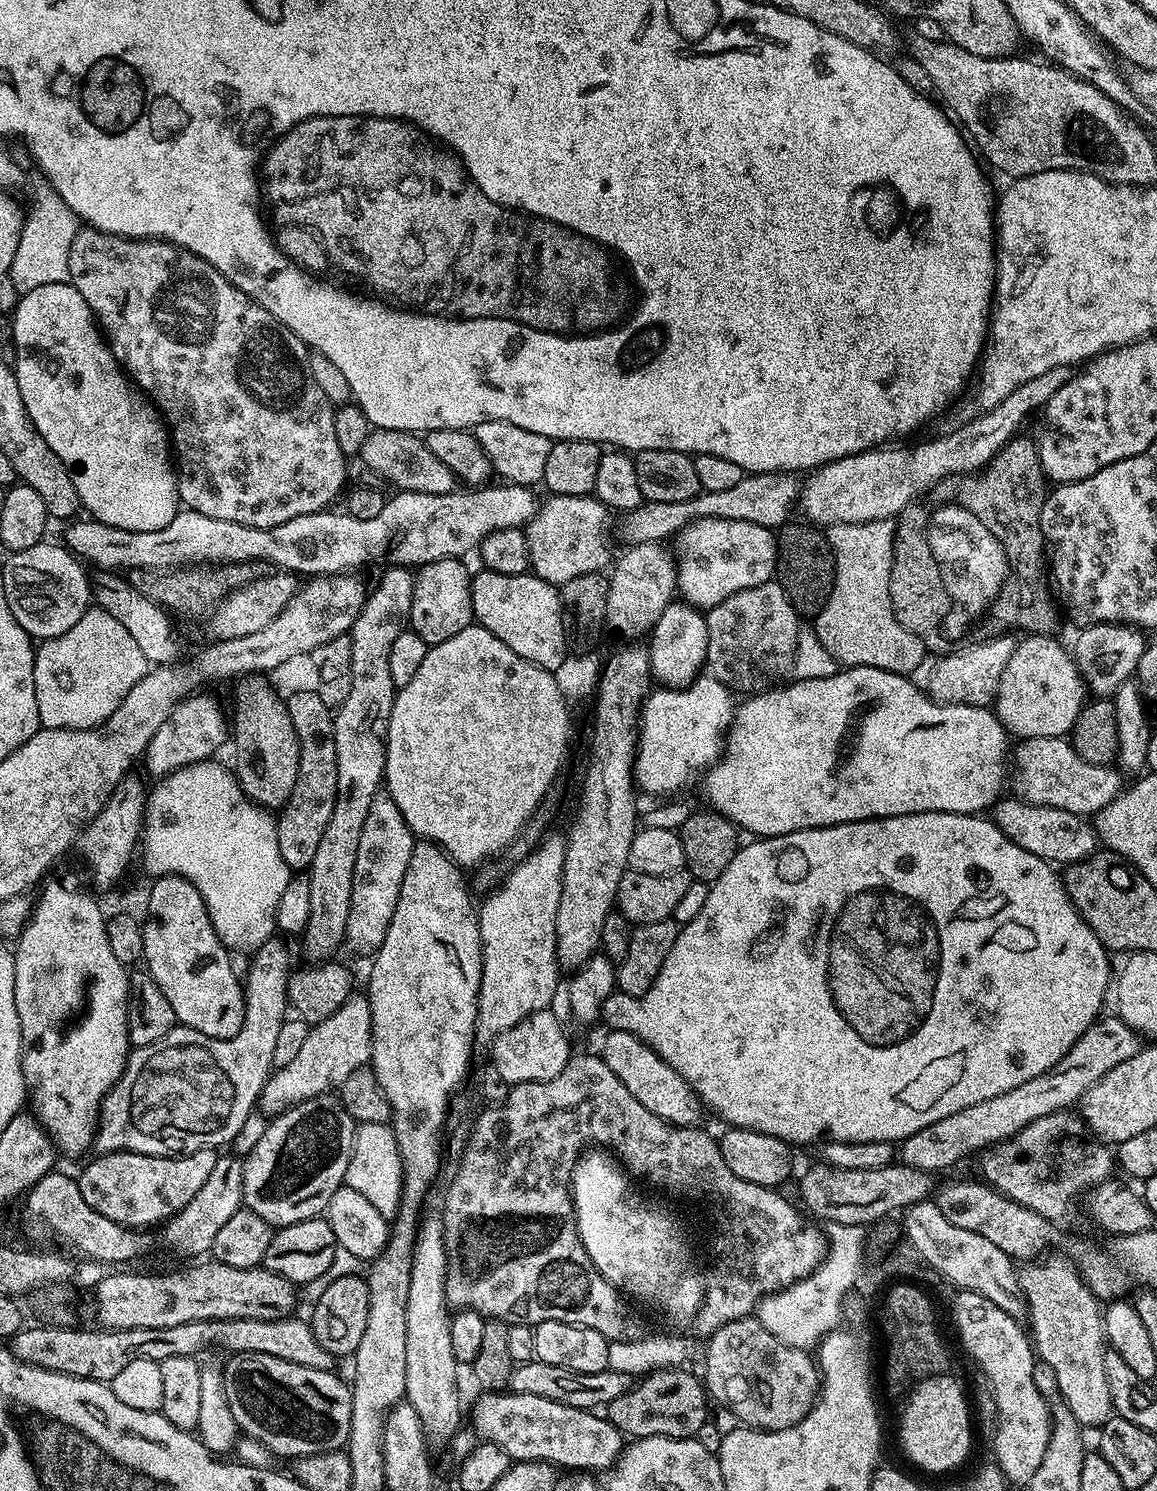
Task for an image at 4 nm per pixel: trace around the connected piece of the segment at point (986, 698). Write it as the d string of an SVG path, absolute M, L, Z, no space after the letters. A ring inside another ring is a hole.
M992 636L981 644L965 644L963 651L941 655L928 676L927 695L937 704L991 705L996 698L1002 670L1006 670L1006 662L1010 662L1010 654L1014 654L1016 645L1017 641L1008 636Z

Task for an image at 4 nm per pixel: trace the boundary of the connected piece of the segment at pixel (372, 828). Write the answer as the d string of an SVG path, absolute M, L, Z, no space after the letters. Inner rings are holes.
M387 791L377 792L362 826L362 838L358 838L358 856L352 879L352 909L344 927L347 947L371 957L382 946L398 906L402 878L406 878L406 866L410 866L413 847L414 837L398 806Z

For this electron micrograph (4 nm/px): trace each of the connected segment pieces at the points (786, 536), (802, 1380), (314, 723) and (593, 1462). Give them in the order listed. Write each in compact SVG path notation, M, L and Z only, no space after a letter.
M785 523L775 533L776 571L774 580L775 583L782 586L797 617L815 618L824 608L831 593L832 580L836 574L835 560L832 557L830 546L827 544L825 533L811 523L799 523Z
M745 1318L735 1320L718 1331L711 1333L706 1340L708 1357L706 1358L706 1388L711 1399L725 1400L730 1407L736 1408L743 1423L755 1426L760 1430L777 1432L783 1428L793 1428L806 1418L806 1414L816 1403L820 1391L821 1375L815 1359L808 1357L809 1353L802 1348L791 1348L770 1334L760 1324L759 1319Z
M316 692L294 694L286 703L290 722L294 722L294 734L298 734L298 778L294 782L294 788L290 790L288 801L279 809L276 833L278 848L289 870L308 870L312 867L314 850L318 850L318 842L322 842L322 833L330 822L330 814L334 814L334 798L338 794L338 754L334 742L336 722L333 709L328 708Z
M485 1391L472 1404L472 1424L480 1435L481 1441L499 1444L506 1450L509 1461L523 1462L538 1460L553 1466L561 1464L564 1468L604 1468L611 1469L616 1459L626 1447L626 1436L606 1418L599 1420L593 1411L571 1408L568 1405L551 1401L550 1398L539 1397L538 1394L518 1393L499 1394Z

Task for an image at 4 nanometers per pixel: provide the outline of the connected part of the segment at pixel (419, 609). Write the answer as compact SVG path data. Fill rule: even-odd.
M456 558L432 560L415 573L412 585L410 628L429 646L440 644L446 638L454 638L454 634L458 634L473 623L470 572L460 564L463 563Z

